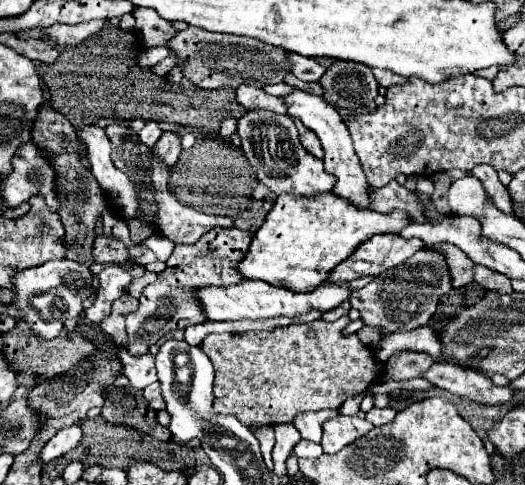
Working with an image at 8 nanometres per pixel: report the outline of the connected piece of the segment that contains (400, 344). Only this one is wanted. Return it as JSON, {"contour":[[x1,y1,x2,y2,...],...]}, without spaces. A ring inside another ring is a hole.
{"contour":[[419,327,415,331,399,331,393,335,387,335,379,341,379,347,375,349,375,355,379,357,381,363,385,363,391,355,399,353,399,351,425,351,433,357,433,361,443,363,443,353,441,353,441,345,435,337,435,333,429,327]]}

